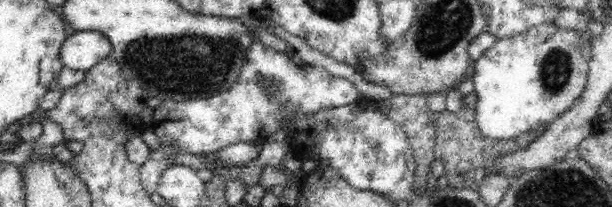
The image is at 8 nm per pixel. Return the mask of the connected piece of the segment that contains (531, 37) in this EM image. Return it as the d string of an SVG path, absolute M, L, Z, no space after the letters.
M540 24L521 34L499 39L475 60L472 81L477 93L477 125L483 137L509 140L541 127L547 128L581 96L588 77L588 61L581 55L582 43L575 31L558 25Z

